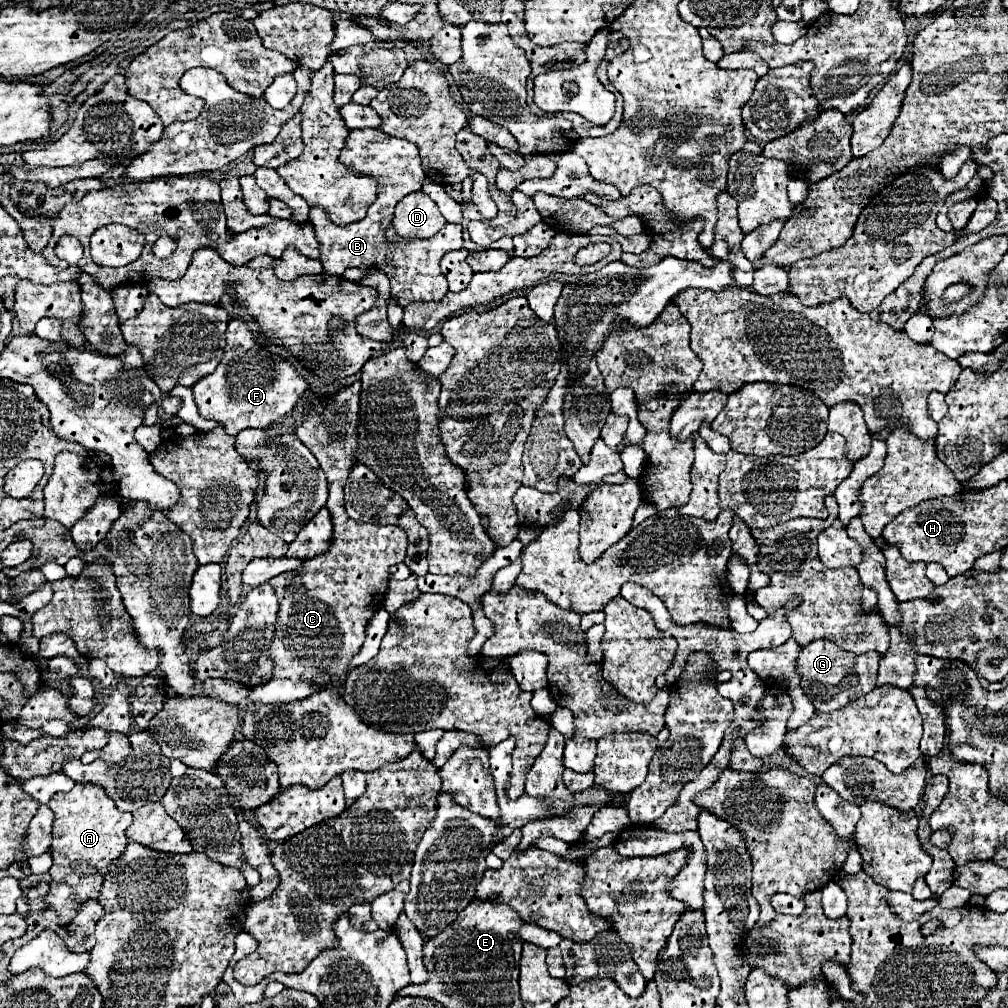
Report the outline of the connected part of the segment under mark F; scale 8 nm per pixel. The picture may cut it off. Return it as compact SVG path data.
M230 320L226 330L226 350L218 368L192 386L202 418L224 424L226 434L236 436L246 428L266 428L286 416L304 394L308 382L298 376L288 360L274 358L260 346L244 320Z

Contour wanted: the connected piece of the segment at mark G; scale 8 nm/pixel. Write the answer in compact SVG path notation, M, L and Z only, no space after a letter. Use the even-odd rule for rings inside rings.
M816 640L800 650L800 674L802 674L802 688L804 694L812 700L818 712L834 712L850 704L852 700L872 692L876 686L876 672L878 672L878 660L880 654L868 652L868 654L852 654L842 652L836 644L830 640Z

